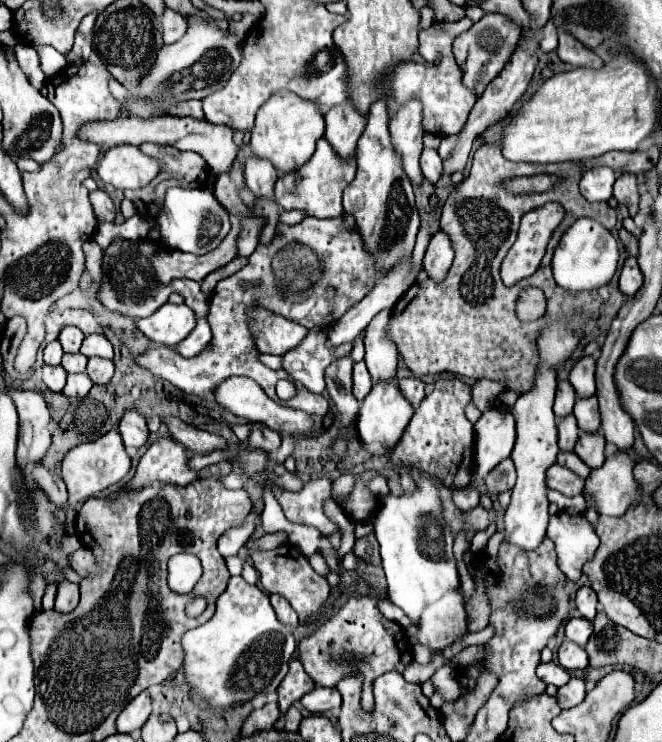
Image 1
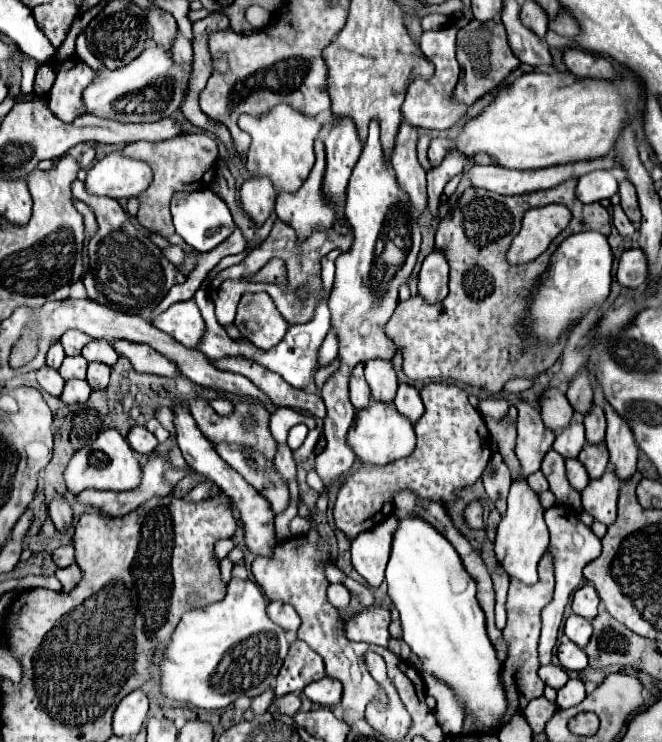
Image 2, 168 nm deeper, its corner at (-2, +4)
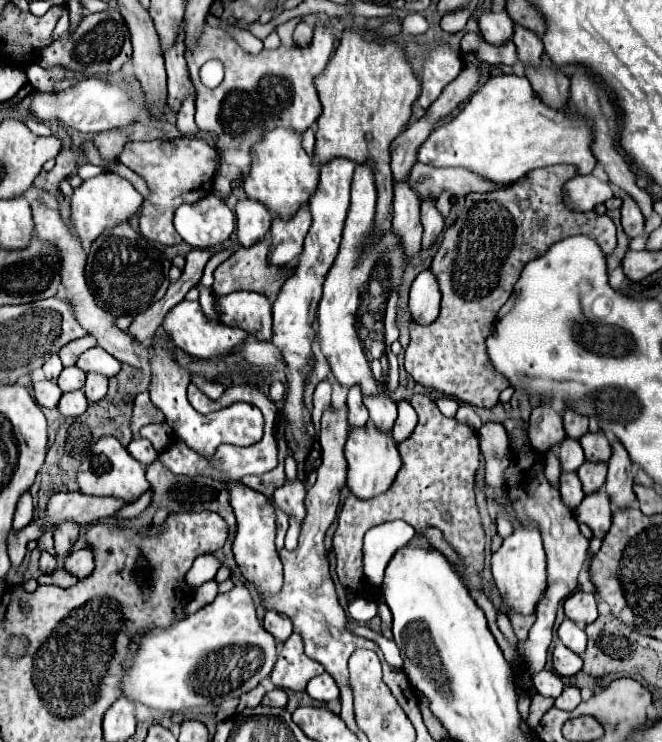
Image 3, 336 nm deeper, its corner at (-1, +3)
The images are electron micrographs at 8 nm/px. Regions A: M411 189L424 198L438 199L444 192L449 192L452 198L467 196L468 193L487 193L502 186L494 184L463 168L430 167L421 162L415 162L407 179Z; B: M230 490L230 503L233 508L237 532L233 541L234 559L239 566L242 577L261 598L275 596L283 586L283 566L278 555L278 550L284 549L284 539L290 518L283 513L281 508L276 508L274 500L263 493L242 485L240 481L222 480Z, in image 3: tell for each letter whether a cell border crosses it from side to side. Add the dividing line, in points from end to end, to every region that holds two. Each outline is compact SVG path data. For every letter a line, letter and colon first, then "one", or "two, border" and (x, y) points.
A: one
B: two, border (276, 508), (274, 542), (277, 550)

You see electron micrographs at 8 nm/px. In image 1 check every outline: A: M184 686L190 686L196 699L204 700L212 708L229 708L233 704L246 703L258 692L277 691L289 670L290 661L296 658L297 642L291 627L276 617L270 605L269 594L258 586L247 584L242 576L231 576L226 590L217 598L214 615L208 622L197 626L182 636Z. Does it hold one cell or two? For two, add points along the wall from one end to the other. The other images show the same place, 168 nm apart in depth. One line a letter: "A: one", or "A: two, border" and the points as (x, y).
A: one

